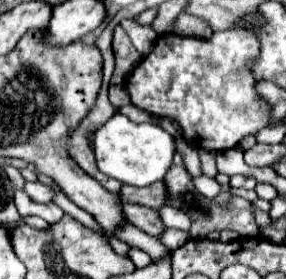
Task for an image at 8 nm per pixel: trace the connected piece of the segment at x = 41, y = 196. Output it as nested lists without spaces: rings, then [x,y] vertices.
[[[26,182],[24,184],[24,190],[28,192],[28,196],[34,200],[34,202],[42,202],[42,204],[48,204],[54,200],[54,192],[60,190],[58,184],[42,184],[42,182]]]

